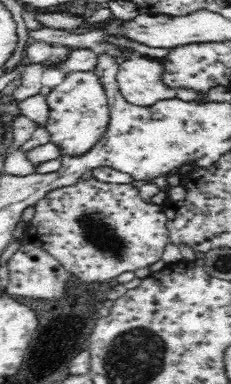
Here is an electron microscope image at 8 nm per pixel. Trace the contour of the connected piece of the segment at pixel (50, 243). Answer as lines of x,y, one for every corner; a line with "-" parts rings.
92,177
88,181
80,180
71,186
64,186
63,188
53,189
50,193
47,193
43,199
40,199
35,205
35,213
28,225
33,225
35,233
34,242
39,243
43,249
52,256
71,274
75,275
83,281
83,283
101,283
101,281
107,281
108,279
116,278
125,271
135,271
141,269
141,267
149,267
153,263
157,263
161,260
165,245
170,241
169,232
167,229
167,215
163,213
160,205
147,203
143,201
141,195
139,195
139,189
133,187
131,184
115,184
106,183
99,180
95,180

